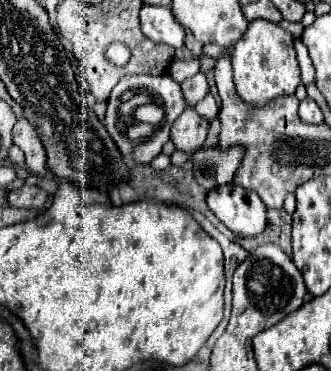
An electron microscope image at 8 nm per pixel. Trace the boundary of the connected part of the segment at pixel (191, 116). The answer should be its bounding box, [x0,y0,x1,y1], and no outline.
[172,109,208,153]

